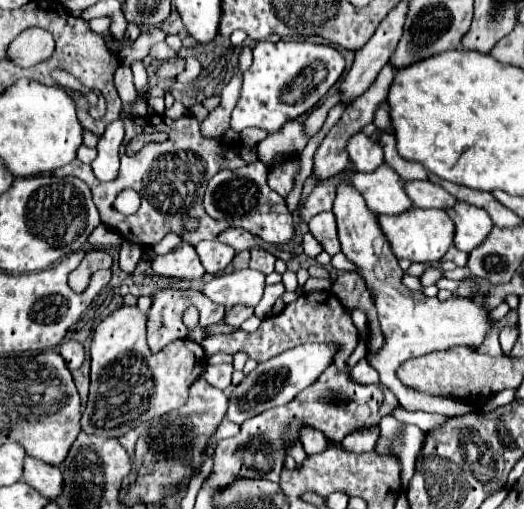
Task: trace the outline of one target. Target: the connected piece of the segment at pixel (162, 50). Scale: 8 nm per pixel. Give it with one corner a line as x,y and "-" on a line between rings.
159,42
159,44
155,44
155,46
151,48
149,56
157,58
157,60
173,60
173,58
178,57
178,54
174,50
171,50
165,42

